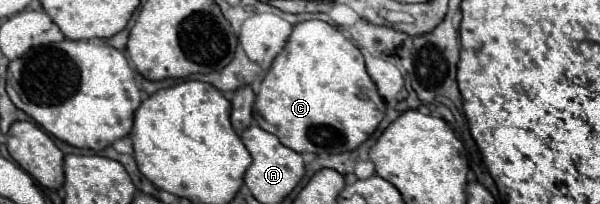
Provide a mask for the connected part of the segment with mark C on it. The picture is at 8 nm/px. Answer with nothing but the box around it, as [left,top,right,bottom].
[253,20,385,156]

